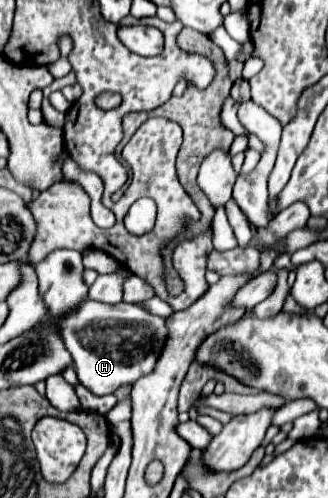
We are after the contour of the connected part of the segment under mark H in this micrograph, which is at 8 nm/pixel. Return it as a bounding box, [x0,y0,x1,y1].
[64,299,168,395]

